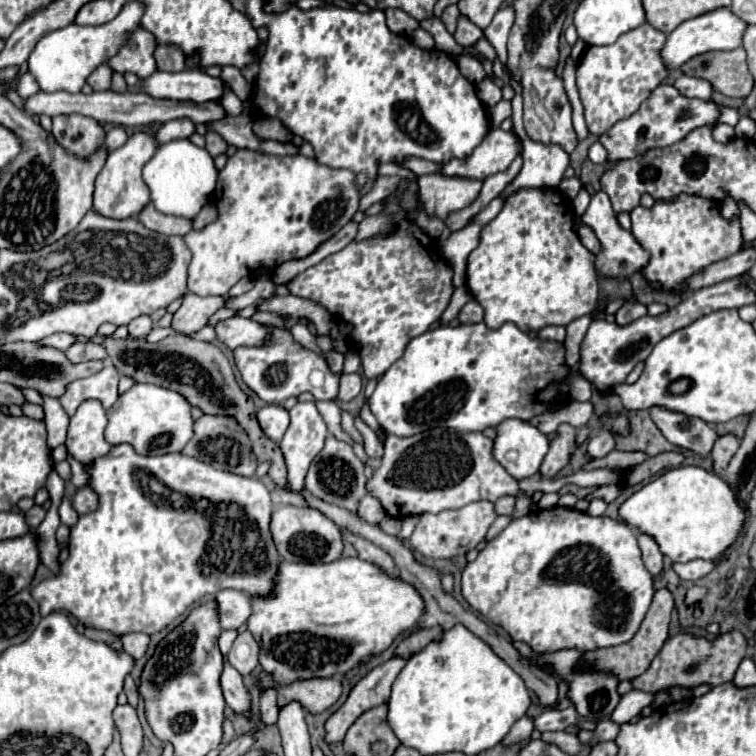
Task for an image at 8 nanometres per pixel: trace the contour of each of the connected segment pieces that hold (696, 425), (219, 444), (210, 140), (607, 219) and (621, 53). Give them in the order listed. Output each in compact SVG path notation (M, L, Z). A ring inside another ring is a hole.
M657 408L649 410L649 414L671 444L691 450L699 456L709 456L719 438L719 434L699 418L689 418L685 414L673 414L669 410Z
M203 414L193 426L193 438L185 444L183 454L197 458L201 462L207 462L217 470L233 472L239 476L255 476L255 468L257 468L257 458L251 450L251 442L249 442L245 430L239 426L239 422L233 416ZM229 428L233 428L233 430L229 430Z
M207 132L205 134L205 140L207 140L207 152L215 158L215 156L219 156L219 154L223 154L225 150L227 150L227 142L217 134L217 132Z
M597 192L591 202L589 202L589 208L585 210L585 214L581 216L583 224L589 226L593 230L593 234L597 236L599 244L601 244L601 250L595 254L595 272L605 276L605 278L611 278L611 280L629 280L635 272L641 272L647 264L649 264L649 252L641 248L641 244L633 238L631 232L623 230L619 224L617 224L617 218L615 218L615 212L611 208L611 202L609 202L609 196L605 192Z
M645 22L629 34L623 34L611 46L589 46L585 50L577 64L577 90L585 108L585 122L591 134L601 136L615 122L629 118L669 74L669 70L661 66L659 52L663 44L665 34Z

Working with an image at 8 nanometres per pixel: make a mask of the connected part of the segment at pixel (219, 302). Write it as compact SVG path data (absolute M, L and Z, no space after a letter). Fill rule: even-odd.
M187 292L183 296L181 308L173 314L171 328L183 334L197 332L207 324L211 314L215 314L219 308L225 306L225 302L227 302L227 296L205 296L203 298L193 292Z

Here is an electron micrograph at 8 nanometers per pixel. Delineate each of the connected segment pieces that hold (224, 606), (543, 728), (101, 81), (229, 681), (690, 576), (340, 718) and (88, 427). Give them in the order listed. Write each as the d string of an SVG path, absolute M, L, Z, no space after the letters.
M219 590L217 596L217 610L219 610L219 624L223 630L239 628L249 618L249 594L239 590Z
M565 708L565 710L549 710L543 712L539 718L535 718L535 730L539 732L547 732L547 730L565 730L567 726L578 725L585 730L592 729L592 722L589 720L580 720L579 716L573 708Z
M101 64L101 66L97 66L91 72L91 76L87 78L87 84L93 90L109 90L109 86L111 86L111 74L113 74L113 70L107 64Z
M225 660L223 662L223 672L221 672L221 688L223 688L223 696L227 706L231 706L235 712L241 714L249 714L249 692L243 686L243 678L241 674Z
M691 560L685 564L673 564L673 570L681 580L699 580L707 576L715 568L715 562L705 562L705 560Z
M391 658L385 664L373 668L365 678L361 678L345 704L325 722L325 742L335 744L345 738L345 732L349 726L369 708L379 706L381 702L387 702L391 684L405 666L403 658Z
M97 400L83 402L69 424L65 442L69 454L85 466L91 466L91 462L101 456L107 456L111 446L103 438L105 426L107 412L101 406L101 402Z

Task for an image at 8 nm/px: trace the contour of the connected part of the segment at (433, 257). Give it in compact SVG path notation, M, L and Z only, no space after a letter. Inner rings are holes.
M401 180L385 198L383 208L383 214L393 218L397 230L361 242L353 240L343 250L329 254L285 284L289 294L317 302L327 308L333 318L351 326L347 342L359 354L365 378L383 376L385 370L401 358L409 340L427 332L431 324L439 320L455 290L453 268L437 252L437 240L427 236L401 206L401 196L407 190L415 194L417 210L423 212L417 182Z

